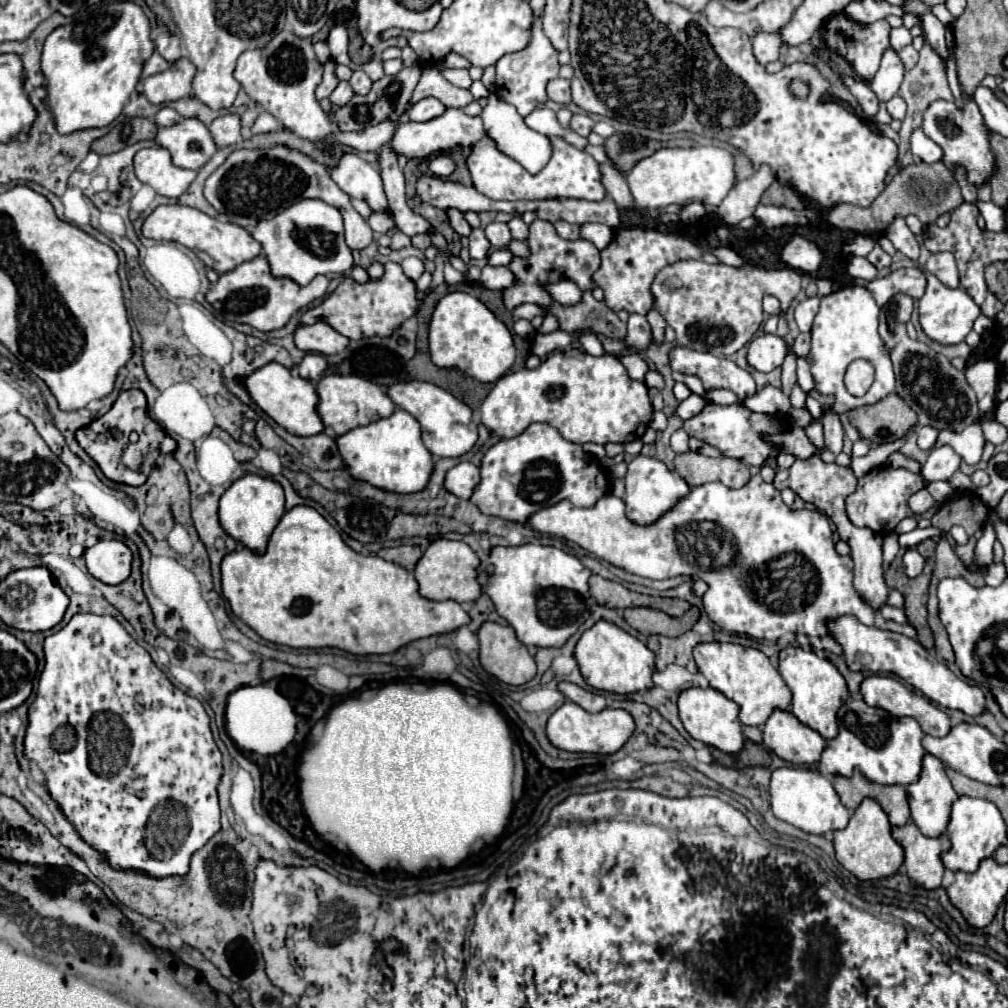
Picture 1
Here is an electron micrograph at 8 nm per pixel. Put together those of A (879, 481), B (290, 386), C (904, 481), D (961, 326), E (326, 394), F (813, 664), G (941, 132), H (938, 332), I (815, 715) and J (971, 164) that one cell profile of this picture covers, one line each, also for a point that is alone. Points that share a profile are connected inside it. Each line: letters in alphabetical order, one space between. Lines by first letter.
A C
B
D H
E
F I
G J

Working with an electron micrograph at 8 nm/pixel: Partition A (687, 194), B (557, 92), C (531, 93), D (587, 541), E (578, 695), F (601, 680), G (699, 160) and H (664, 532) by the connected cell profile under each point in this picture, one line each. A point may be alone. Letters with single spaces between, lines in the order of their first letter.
A G
B
C
D H
E
F

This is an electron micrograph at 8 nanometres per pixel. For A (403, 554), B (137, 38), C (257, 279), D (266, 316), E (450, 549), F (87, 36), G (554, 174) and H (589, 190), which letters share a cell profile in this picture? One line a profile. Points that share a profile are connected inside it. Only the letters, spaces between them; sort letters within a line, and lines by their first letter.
A
B F
C D
E
G H

